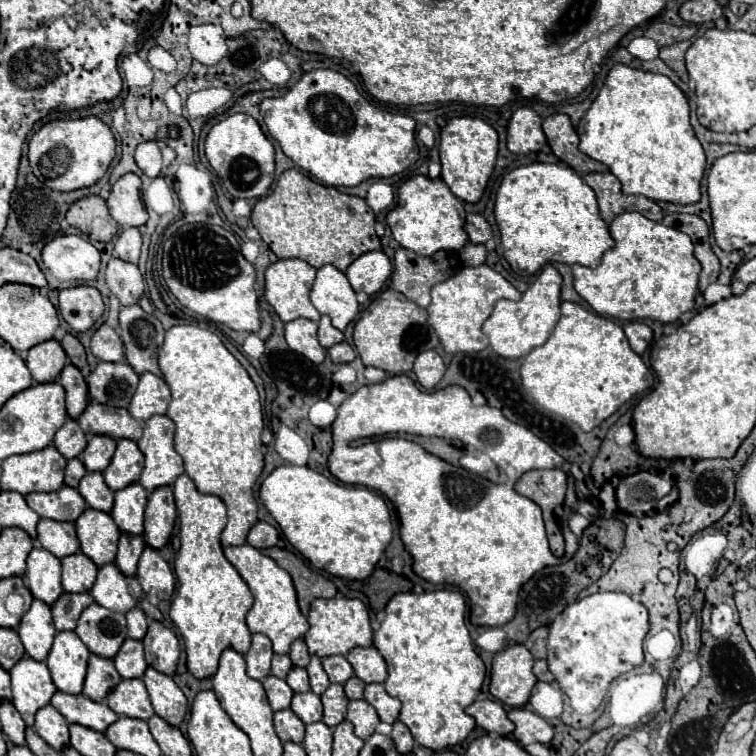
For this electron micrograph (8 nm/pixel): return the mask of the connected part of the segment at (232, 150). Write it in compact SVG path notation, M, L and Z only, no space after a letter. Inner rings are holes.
M231 114L217 122L207 134L205 154L233 198L261 198L267 194L275 172L275 148L253 116Z

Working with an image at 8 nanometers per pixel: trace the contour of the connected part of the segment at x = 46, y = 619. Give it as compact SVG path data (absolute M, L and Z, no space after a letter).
M35 598L31 608L21 618L17 632L19 632L19 638L25 646L25 652L35 660L45 660L51 650L53 636L57 632L53 618L51 618L49 604Z

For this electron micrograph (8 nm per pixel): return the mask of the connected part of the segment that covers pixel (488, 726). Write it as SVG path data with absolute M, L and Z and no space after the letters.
M475 700L471 706L465 708L465 712L473 716L475 722L491 734L507 736L515 728L513 722L507 718L503 706L495 700Z

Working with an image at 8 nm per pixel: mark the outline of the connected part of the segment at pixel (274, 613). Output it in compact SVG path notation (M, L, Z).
M249 544L235 546L235 548L225 548L223 552L225 552L225 558L235 566L235 570L247 582L247 586L253 592L253 598L255 598L253 608L247 614L249 630L253 634L255 632L265 634L273 642L273 652L275 654L287 654L291 642L297 640L297 638L303 638L305 632L309 630L309 622L297 606L297 596L295 596L291 576L283 568L279 568L275 564L275 560L261 554L257 548L249 546Z

